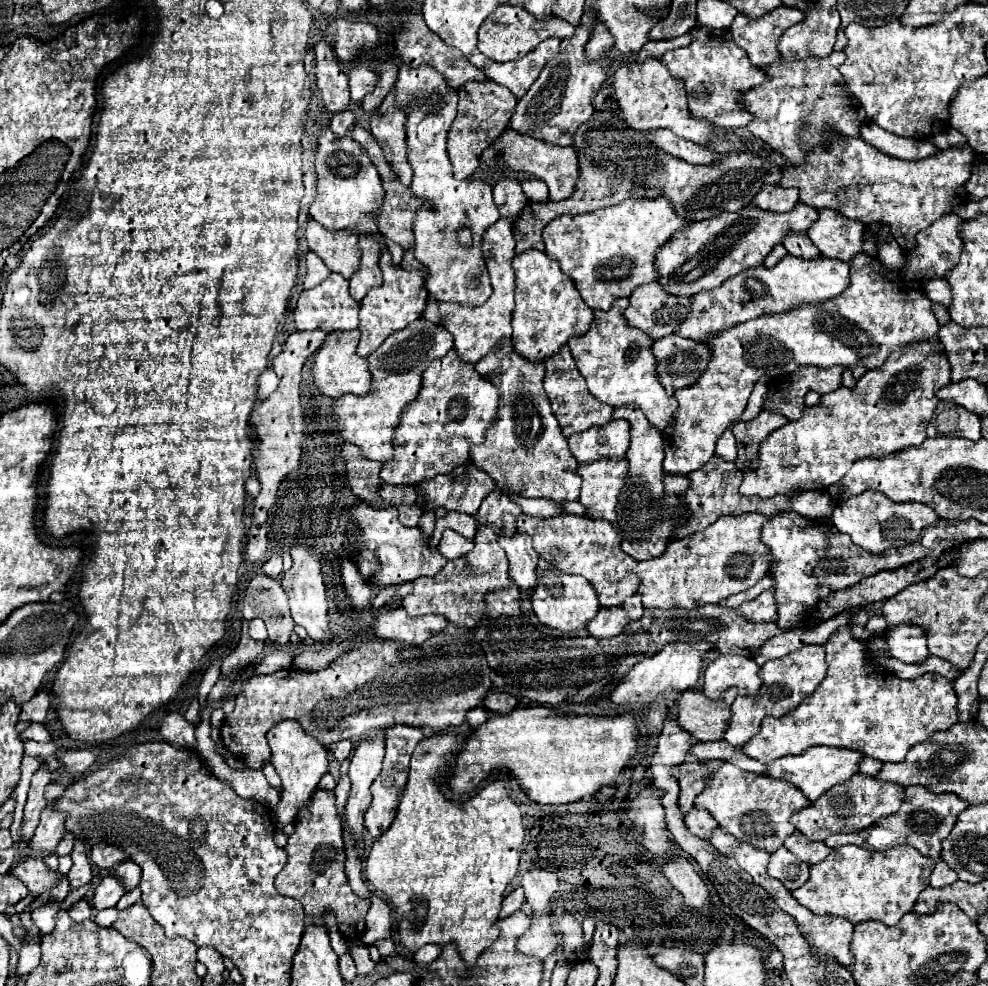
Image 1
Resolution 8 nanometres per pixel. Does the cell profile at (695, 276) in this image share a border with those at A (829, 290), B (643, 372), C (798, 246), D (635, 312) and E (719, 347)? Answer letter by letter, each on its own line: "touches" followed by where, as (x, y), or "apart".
A: touches (726, 279)
B: apart
C: touches (792, 231)
D: touches (670, 294)
E: apart

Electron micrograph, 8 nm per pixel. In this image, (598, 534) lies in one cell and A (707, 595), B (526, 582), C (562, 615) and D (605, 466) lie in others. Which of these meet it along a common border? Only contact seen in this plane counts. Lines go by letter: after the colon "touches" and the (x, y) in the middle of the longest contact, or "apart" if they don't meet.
A: touches (637, 576)
B: touches (531, 541)
C: touches (584, 578)
D: touches (601, 519)

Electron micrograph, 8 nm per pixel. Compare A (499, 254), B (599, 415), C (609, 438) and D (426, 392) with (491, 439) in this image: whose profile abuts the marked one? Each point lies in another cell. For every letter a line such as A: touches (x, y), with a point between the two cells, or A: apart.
A: touches (490, 350)
B: touches (550, 402)
C: touches (571, 452)
D: touches (485, 430)

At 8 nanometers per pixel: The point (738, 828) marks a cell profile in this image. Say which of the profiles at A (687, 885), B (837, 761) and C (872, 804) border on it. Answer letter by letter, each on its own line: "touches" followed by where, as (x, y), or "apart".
A: apart
B: touches (789, 783)
C: touches (795, 813)

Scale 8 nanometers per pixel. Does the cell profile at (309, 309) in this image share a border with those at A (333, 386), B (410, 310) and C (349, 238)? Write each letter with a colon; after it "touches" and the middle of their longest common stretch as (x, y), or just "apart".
A: touches (342, 330)
B: touches (358, 315)
C: touches (340, 274)

